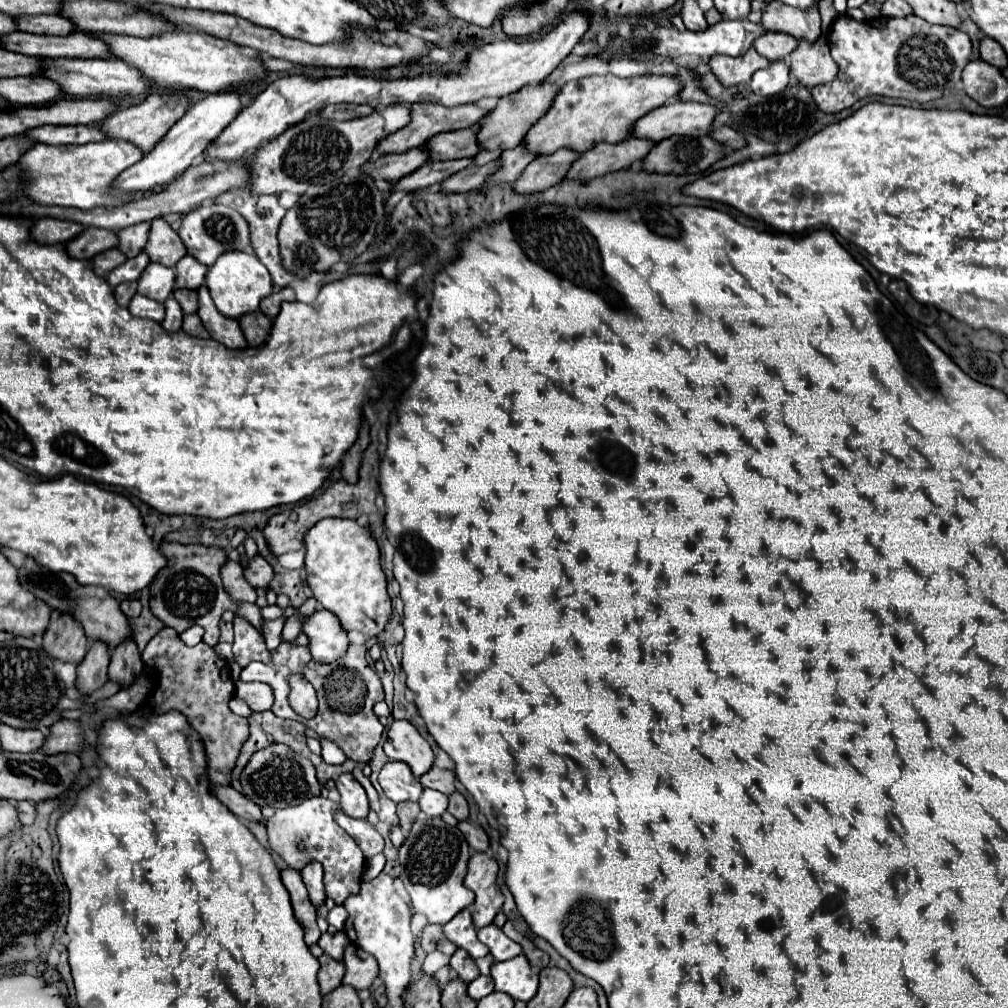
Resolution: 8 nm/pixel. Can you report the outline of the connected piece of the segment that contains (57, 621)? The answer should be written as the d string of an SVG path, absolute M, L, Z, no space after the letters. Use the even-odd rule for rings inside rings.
M52 611L50 625L44 633L44 649L62 661L80 663L86 655L86 647L88 637L82 625L78 625L68 613Z

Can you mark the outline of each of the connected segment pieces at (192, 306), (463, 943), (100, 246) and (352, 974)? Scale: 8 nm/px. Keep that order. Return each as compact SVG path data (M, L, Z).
M176 289L174 297L180 303L184 313L196 313L198 311L198 293L196 291L192 291L192 289Z
M464 909L462 913L458 913L458 917L454 917L454 921L448 921L444 925L444 935L456 945L462 947L470 953L472 959L484 957L488 953L486 945L482 945L476 937L476 927L472 925L472 915L470 909Z
M88 227L76 239L68 241L66 247L70 249L68 253L72 257L76 257L76 259L88 259L88 257L98 255L100 251L108 251L112 247L118 247L118 235L116 235L116 231Z
M348 943L344 949L344 959L342 959L346 973L344 973L344 985L352 985L354 989L368 989L372 985L372 981L378 977L378 965L374 961L374 957L362 949L358 949L358 945Z

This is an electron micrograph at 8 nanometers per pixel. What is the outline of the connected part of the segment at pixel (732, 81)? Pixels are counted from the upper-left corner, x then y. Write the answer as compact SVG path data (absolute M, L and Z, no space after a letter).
M748 49L744 55L738 55L738 57L726 57L720 53L710 57L712 71L716 73L718 81L726 87L750 81L754 71L766 69L768 65L770 65L770 61L762 55L758 55L758 51L754 51L754 49Z

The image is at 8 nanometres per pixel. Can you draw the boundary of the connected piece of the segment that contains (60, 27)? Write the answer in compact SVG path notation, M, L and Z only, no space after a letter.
M26 15L26 17L14 17L18 31L28 33L44 33L44 35L68 35L74 25L66 21L60 15Z

